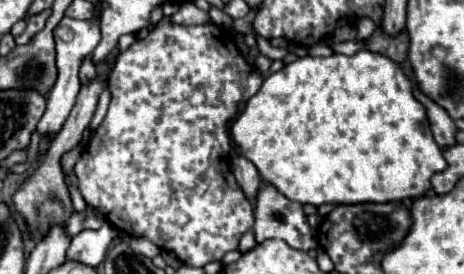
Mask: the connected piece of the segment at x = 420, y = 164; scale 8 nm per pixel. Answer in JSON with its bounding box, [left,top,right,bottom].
[229,49,447,205]

